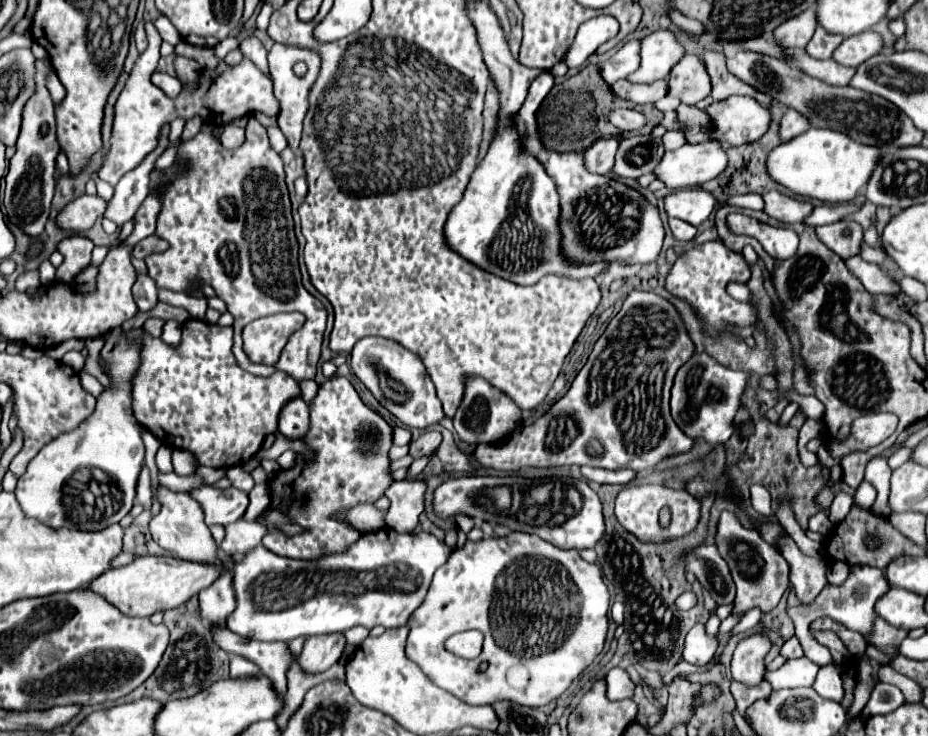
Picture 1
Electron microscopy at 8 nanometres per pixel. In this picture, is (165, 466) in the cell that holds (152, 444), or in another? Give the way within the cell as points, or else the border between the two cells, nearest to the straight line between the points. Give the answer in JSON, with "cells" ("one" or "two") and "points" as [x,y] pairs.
{"cells":"two","points":[[159,472],[159,468],[157,467],[156,462],[156,456],[157,451],[159,451],[159,447],[161,447],[162,444]]}

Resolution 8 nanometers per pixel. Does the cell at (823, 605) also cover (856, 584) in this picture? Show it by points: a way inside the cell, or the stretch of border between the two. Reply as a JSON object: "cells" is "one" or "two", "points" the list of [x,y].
{"cells":"one","points":[[838,598]]}

